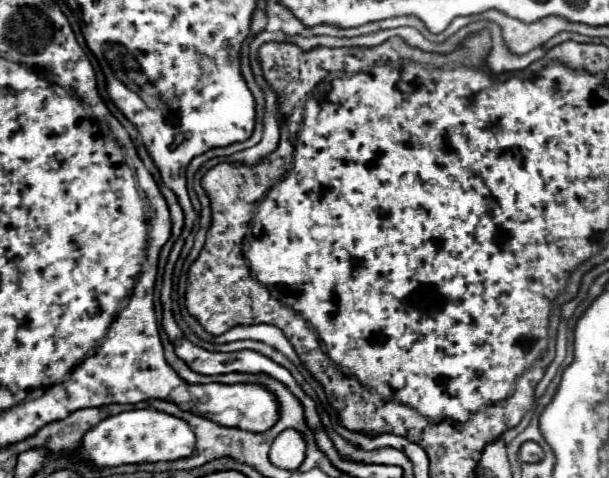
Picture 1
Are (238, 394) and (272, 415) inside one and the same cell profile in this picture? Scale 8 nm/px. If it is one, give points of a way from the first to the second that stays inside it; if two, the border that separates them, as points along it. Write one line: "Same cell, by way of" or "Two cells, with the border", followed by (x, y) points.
Same cell, by way of (257, 397)

